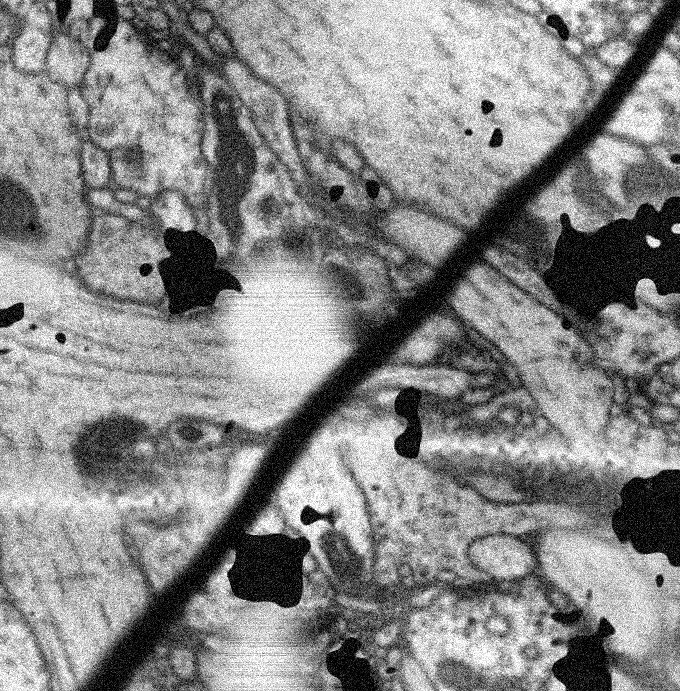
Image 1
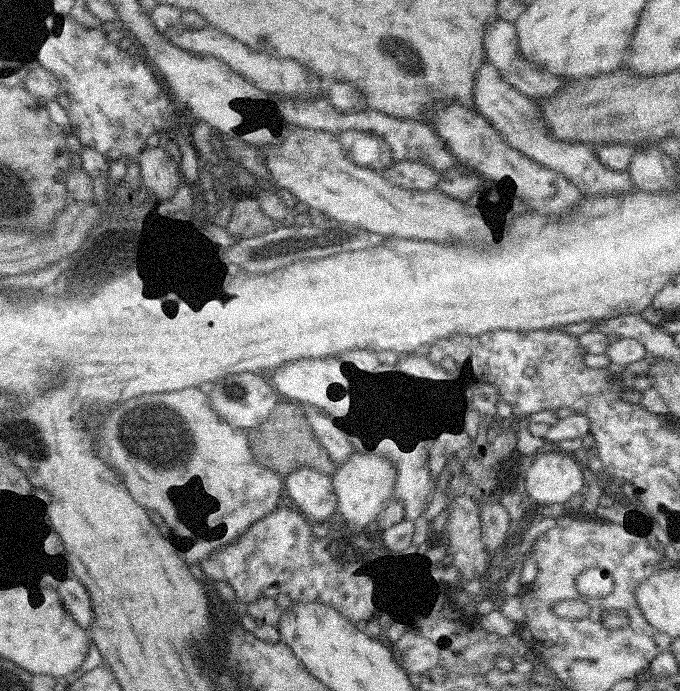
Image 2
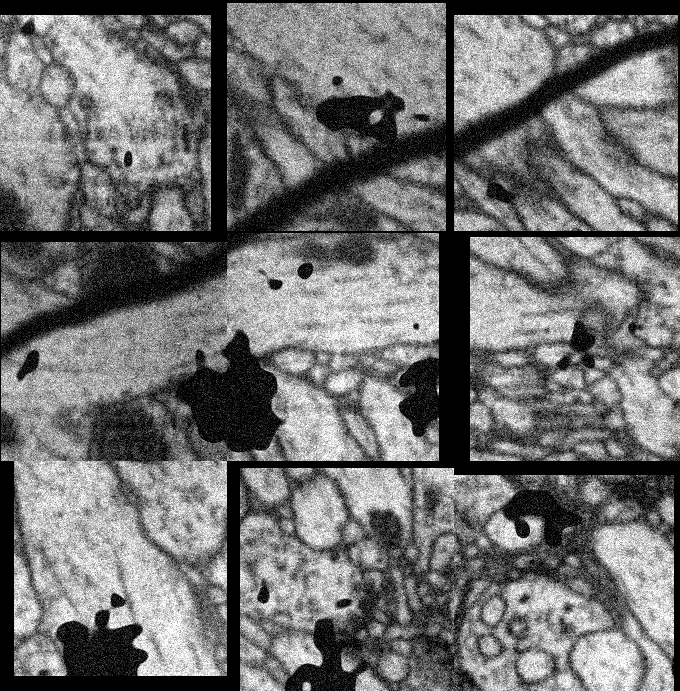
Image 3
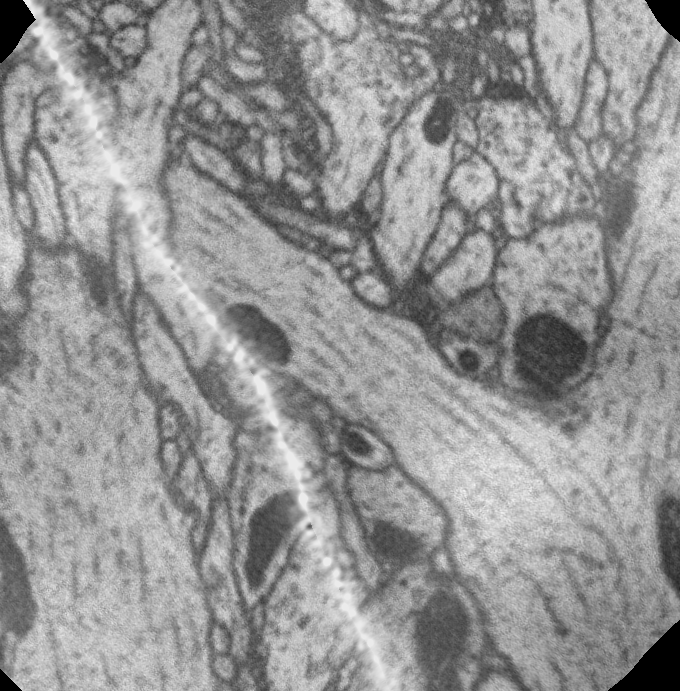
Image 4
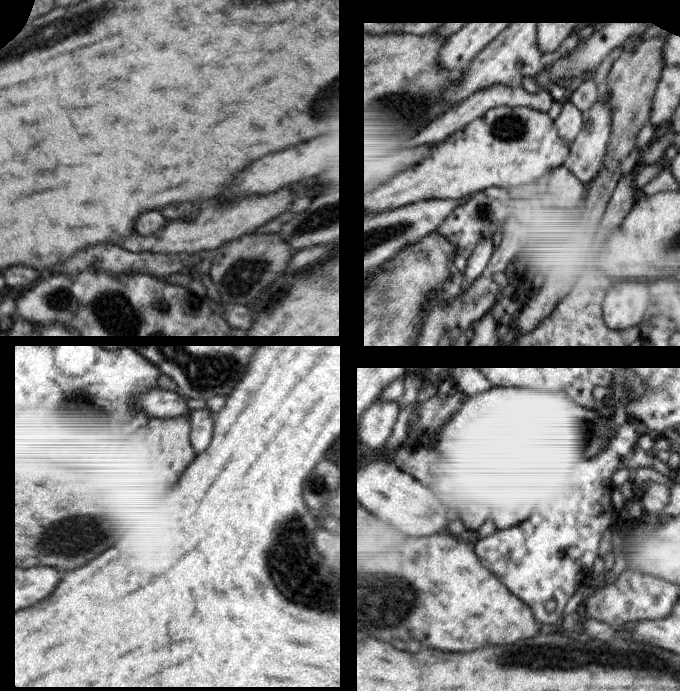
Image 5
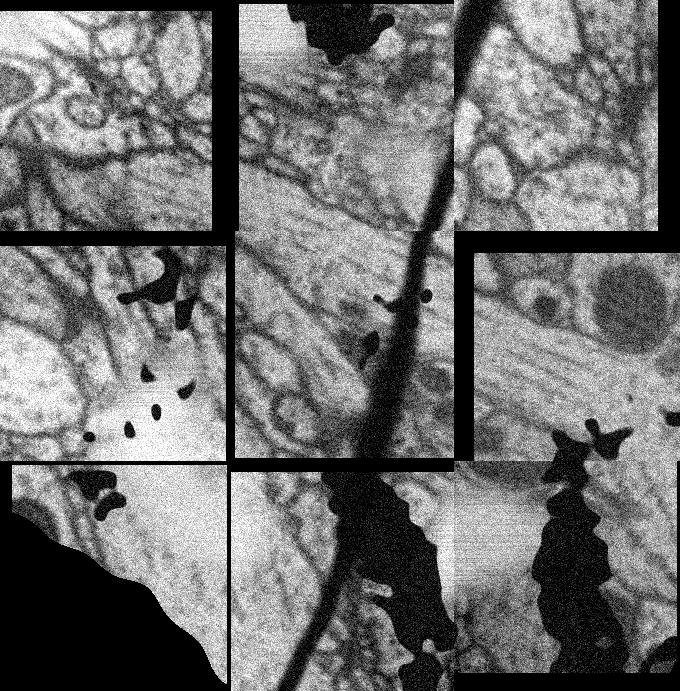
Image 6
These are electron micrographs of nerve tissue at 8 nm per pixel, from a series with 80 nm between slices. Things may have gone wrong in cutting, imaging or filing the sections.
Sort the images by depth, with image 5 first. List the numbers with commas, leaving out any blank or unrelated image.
5, 1, 4, 3, 6, 2

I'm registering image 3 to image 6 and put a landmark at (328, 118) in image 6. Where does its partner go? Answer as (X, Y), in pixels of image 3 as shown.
(518, 420)

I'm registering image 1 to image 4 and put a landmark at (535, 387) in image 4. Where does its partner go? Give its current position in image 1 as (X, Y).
(120, 449)

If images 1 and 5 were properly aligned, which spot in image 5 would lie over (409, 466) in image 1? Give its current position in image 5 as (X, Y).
(525, 336)

